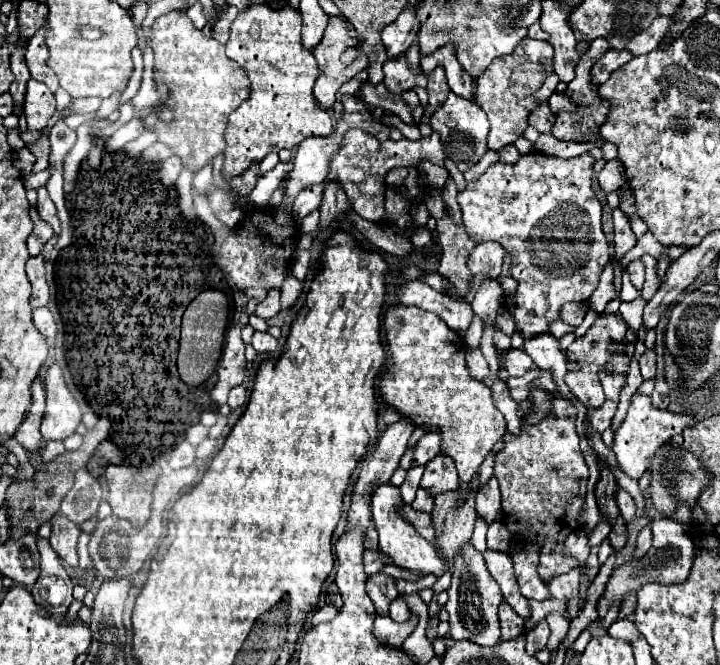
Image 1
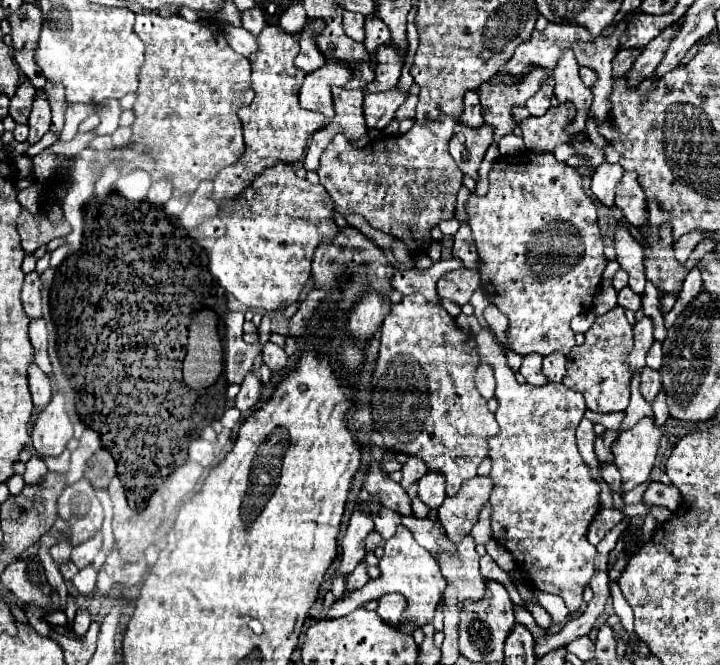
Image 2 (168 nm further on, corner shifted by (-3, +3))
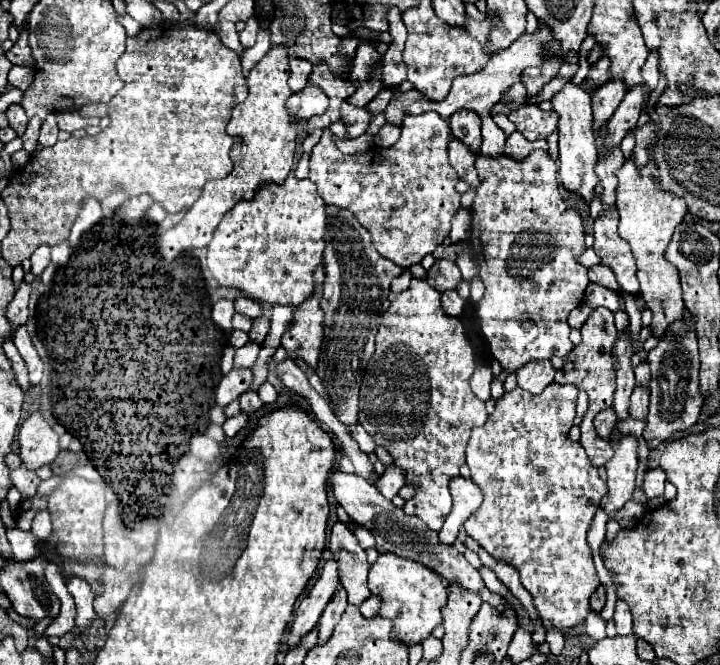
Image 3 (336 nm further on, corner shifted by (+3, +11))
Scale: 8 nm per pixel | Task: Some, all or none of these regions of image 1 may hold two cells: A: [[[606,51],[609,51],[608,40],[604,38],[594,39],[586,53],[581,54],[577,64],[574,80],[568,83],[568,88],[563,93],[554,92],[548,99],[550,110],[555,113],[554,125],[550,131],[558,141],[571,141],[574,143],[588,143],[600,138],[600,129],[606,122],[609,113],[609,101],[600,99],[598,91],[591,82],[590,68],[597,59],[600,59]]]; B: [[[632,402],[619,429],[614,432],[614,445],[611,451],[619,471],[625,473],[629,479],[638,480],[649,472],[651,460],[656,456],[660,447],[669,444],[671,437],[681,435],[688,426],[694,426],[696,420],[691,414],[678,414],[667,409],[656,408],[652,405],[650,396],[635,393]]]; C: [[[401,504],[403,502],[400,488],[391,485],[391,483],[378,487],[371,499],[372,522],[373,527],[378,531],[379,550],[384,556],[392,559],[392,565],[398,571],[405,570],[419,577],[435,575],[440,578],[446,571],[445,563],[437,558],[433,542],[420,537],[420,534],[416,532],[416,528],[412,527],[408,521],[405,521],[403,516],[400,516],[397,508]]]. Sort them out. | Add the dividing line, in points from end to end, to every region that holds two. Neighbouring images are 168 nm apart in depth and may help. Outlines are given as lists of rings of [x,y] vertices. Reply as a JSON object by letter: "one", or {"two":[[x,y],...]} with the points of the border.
{"A":{"two":[[565,92],[575,105],[575,109],[572,111],[560,110],[555,114]]},"B":"one","C":"one"}

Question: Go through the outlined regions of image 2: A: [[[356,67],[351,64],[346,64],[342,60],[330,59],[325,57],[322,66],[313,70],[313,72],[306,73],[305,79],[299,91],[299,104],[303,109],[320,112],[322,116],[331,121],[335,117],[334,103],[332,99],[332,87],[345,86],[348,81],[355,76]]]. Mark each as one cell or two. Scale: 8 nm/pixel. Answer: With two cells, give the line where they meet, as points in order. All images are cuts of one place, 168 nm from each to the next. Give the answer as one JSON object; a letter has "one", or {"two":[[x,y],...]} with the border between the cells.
{"A":"one"}

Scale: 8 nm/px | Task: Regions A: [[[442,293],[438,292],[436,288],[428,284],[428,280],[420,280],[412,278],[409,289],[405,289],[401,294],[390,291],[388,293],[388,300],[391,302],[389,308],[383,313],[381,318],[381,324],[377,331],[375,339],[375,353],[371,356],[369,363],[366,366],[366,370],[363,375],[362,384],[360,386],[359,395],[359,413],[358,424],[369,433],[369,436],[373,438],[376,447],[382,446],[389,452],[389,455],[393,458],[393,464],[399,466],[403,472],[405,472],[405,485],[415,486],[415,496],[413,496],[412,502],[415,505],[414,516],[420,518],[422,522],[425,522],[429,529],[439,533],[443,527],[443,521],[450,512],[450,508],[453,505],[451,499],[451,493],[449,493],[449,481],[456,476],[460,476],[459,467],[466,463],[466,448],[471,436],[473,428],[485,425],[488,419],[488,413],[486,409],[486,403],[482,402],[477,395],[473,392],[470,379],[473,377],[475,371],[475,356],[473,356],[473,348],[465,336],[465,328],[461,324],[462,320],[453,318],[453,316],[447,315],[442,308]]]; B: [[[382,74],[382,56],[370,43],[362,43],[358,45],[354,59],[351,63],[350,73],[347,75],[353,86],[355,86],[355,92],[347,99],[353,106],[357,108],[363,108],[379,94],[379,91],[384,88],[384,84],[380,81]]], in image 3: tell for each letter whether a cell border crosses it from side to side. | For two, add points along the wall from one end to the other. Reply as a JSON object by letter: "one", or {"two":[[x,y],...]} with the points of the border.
{"A":"one","B":"one"}

